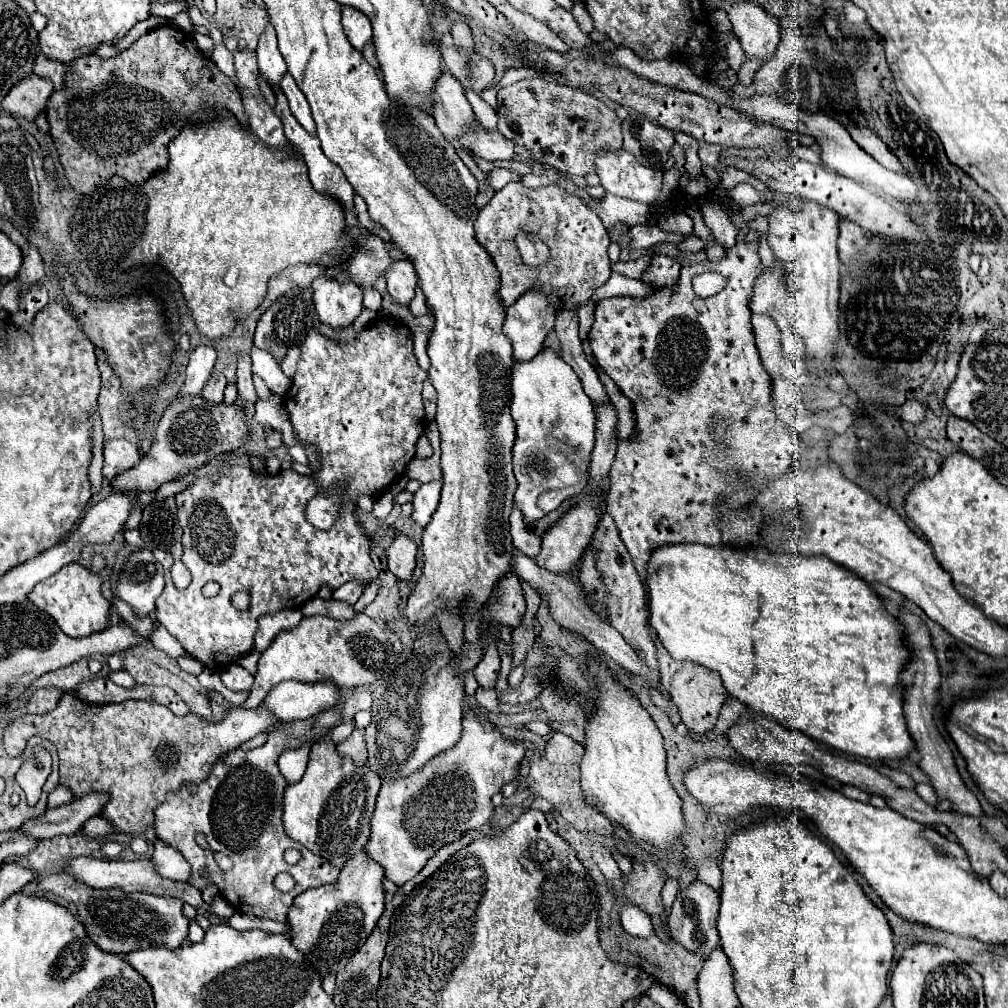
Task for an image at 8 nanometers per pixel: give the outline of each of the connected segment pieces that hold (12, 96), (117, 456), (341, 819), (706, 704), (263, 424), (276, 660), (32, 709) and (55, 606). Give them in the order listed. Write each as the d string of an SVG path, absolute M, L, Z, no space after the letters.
M33 74L27 80L21 80L17 86L13 86L11 92L3 98L1 106L7 114L15 118L25 118L29 122L35 122L37 116L47 108L51 92L53 92L51 80Z
M105 440L103 444L103 476L105 478L115 478L117 474L133 468L139 464L139 450L133 442L129 440Z
M319 738L311 748L305 776L299 782L289 784L285 790L281 816L285 834L291 840L307 846L313 854L325 856L329 864L335 864L335 868L341 870L351 856L365 850L379 788L381 780L371 768L357 768L349 758L337 756L335 744L329 738Z
M653 634L653 640L657 644L657 660L659 660L659 668L661 668L661 684L663 688L671 694L671 702L679 708L679 716L683 720L683 724L689 730L695 730L697 734L705 734L709 730L715 728L719 712L723 708L723 704L727 702L727 690L723 688L719 674L715 672L707 672L707 668L691 664L691 662L675 662L667 650L661 646L661 642L657 640L657 636Z
M273 394L269 400L259 400L257 408L255 408L255 414L253 414L253 432L257 430L263 430L263 428L273 428L273 430L279 430L283 432L283 442L285 446L295 446L297 440L291 432L291 422L287 418L287 412L283 408L283 398Z
M357 614L347 622L331 620L327 616L303 618L297 628L281 632L261 654L251 696L243 708L257 708L267 692L283 680L297 680L307 684L333 682L339 690L373 684L383 676L383 668L391 668L395 662L399 662L401 654L401 640L383 620L371 620L365 614Z
M39 688L23 708L25 714L47 714L57 706L57 700L61 698L61 690L57 688Z
M67 564L67 566L61 568L59 574L39 582L31 590L29 600L37 608L47 612L59 624L59 628L71 638L91 636L95 632L105 630L105 626L107 626L107 616L109 616L109 606L111 604L101 594L99 578L95 574L91 574L89 570L85 570L83 566L79 566L79 564Z

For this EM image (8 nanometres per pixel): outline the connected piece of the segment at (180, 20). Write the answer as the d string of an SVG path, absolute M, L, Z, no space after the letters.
M187 10L178 13L175 18L172 19L172 24L187 33L192 33L192 24Z

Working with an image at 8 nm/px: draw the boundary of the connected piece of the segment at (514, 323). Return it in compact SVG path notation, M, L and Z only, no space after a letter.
M531 288L521 298L507 306L507 320L503 326L505 336L513 344L513 358L519 362L535 358L549 330L555 326L557 308L549 302L543 290Z

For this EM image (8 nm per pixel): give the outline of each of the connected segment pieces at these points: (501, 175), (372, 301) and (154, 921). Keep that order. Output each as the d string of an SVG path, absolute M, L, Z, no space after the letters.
M493 168L491 172L489 172L489 186L497 192L497 190L501 190L507 182L511 182L511 180L521 180L521 174L517 174L517 172L509 172L509 170L505 170L505 168Z
M363 289L363 306L367 310L379 312L382 309L382 295L376 289Z
M49 874L39 880L43 892L53 892L65 902L73 902L81 924L87 928L87 934L95 944L109 954L129 954L139 948L159 946L167 950L179 948L187 940L189 920L183 916L183 902L179 898L153 896L143 892L125 894L117 888L111 890L93 890L85 884L79 884L69 874Z

